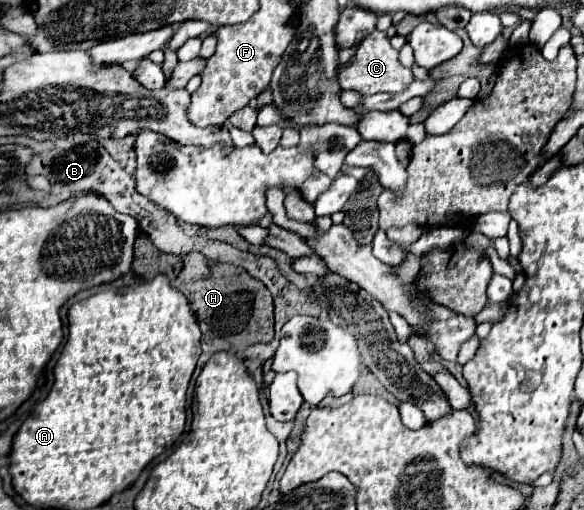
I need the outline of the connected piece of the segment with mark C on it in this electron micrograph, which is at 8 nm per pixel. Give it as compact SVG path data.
M374 30L370 36L366 36L360 42L356 56L340 68L338 80L340 80L342 90L352 88L352 90L360 92L362 96L372 96L378 92L402 92L414 78L412 78L412 72L398 62L398 50L394 50L390 46L386 32Z

